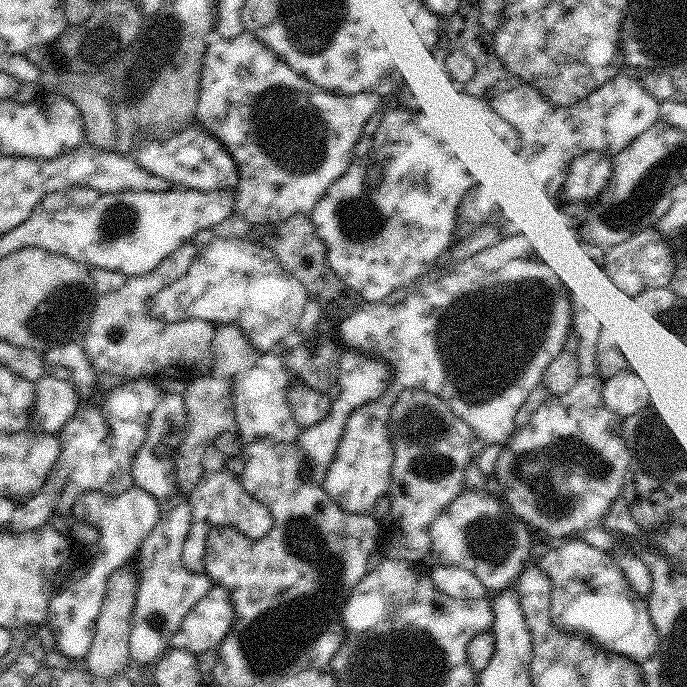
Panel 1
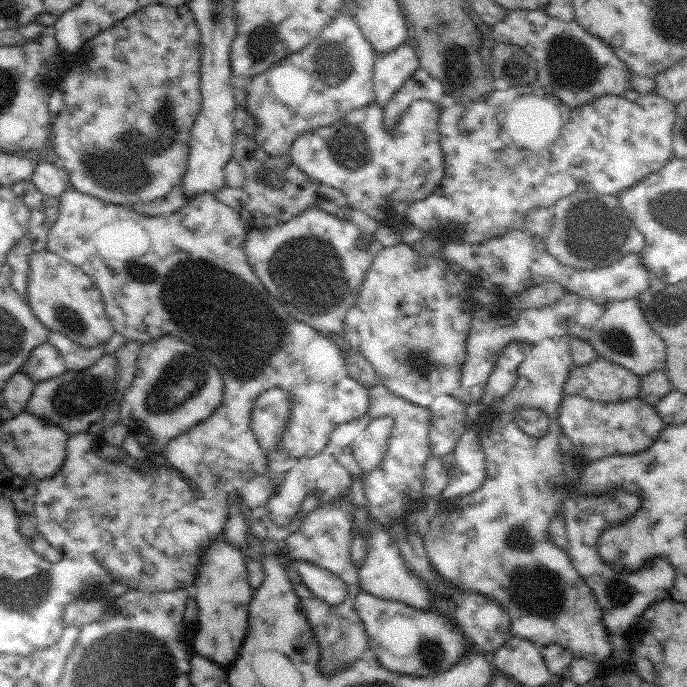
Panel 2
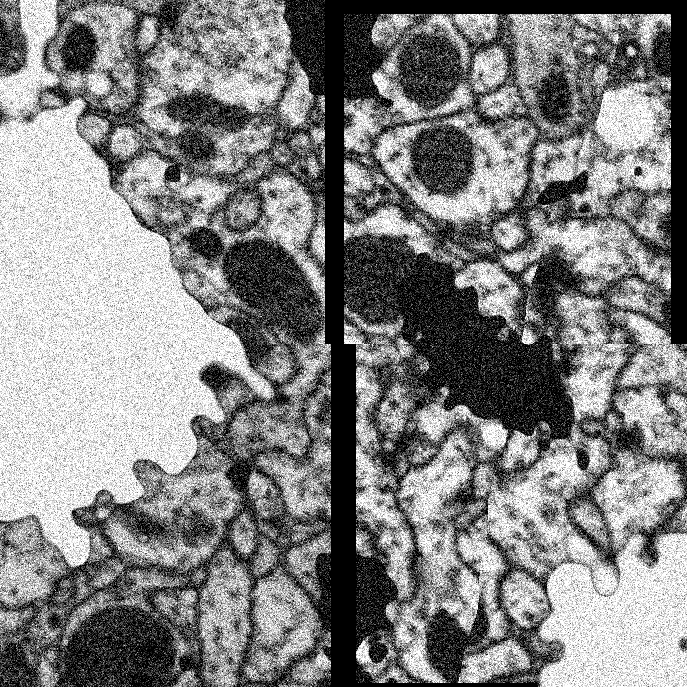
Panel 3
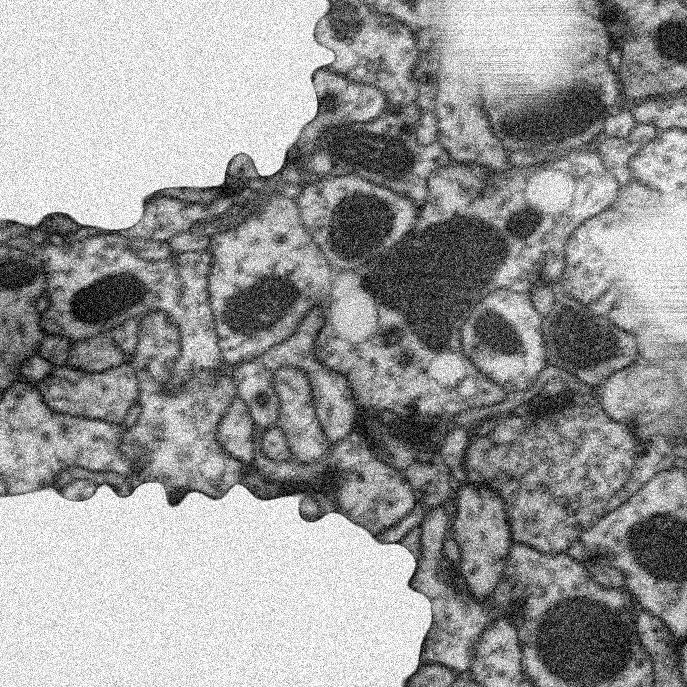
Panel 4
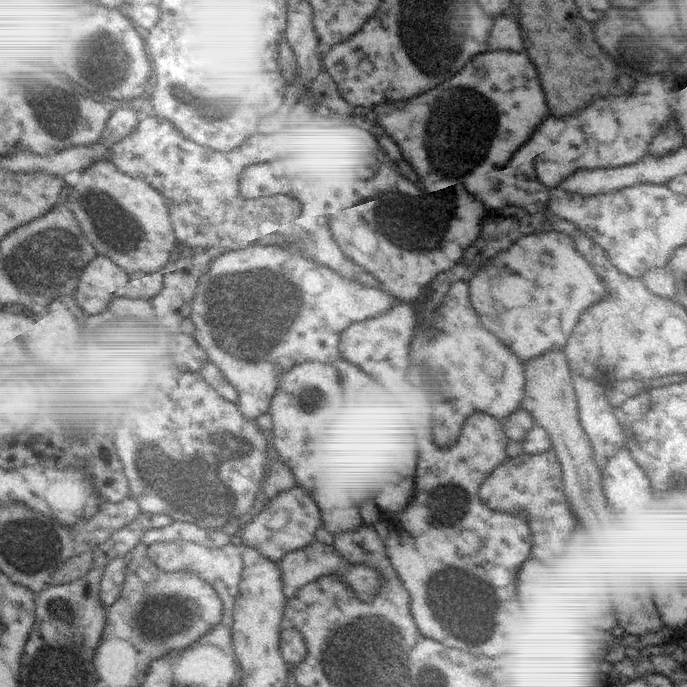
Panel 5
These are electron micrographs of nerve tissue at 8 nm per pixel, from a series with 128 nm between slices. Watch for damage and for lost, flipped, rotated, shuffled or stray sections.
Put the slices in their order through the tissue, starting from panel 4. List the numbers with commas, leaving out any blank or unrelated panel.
4, 2, 3, 5, 1

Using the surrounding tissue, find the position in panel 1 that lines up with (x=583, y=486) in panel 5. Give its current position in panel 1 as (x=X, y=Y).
(x=172, y=508)

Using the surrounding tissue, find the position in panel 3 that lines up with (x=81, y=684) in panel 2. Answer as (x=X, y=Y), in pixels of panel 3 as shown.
(x=75, y=655)

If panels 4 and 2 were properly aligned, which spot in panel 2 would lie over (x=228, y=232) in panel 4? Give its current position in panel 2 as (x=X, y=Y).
(x=443, y=280)

